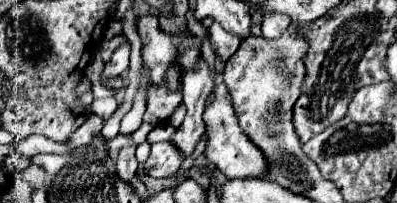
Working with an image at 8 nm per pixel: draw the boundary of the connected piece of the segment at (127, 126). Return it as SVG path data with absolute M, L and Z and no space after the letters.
M143 71L143 77L141 77L141 89L139 89L139 93L133 99L133 107L121 121L121 133L133 133L141 125L141 117L143 117L143 111L145 111L143 87L147 87L147 73L145 71Z

